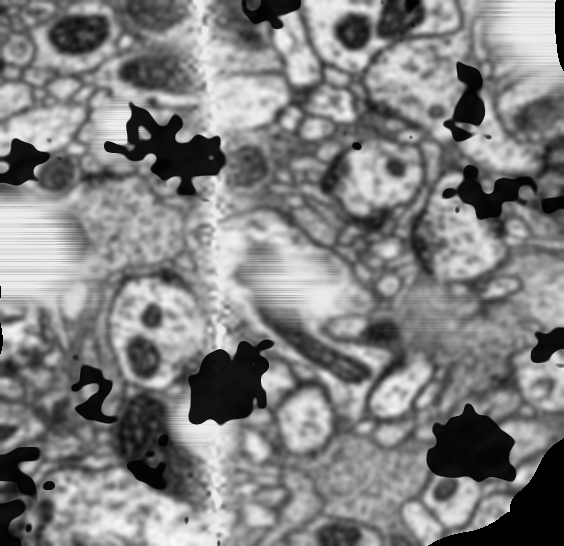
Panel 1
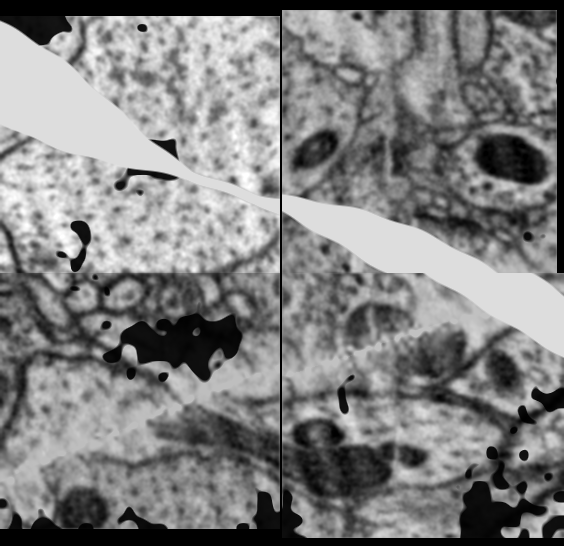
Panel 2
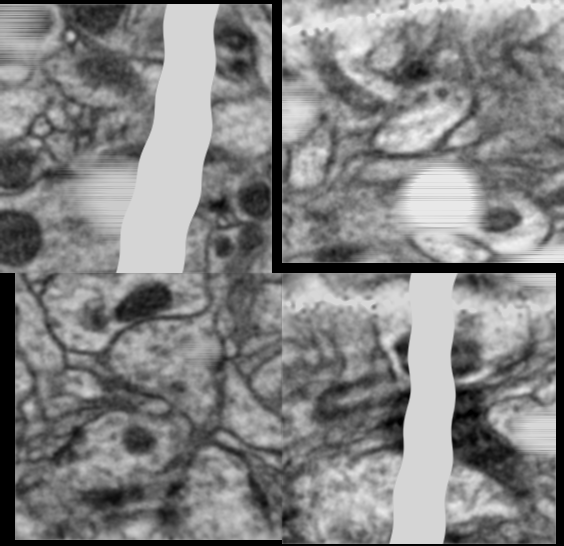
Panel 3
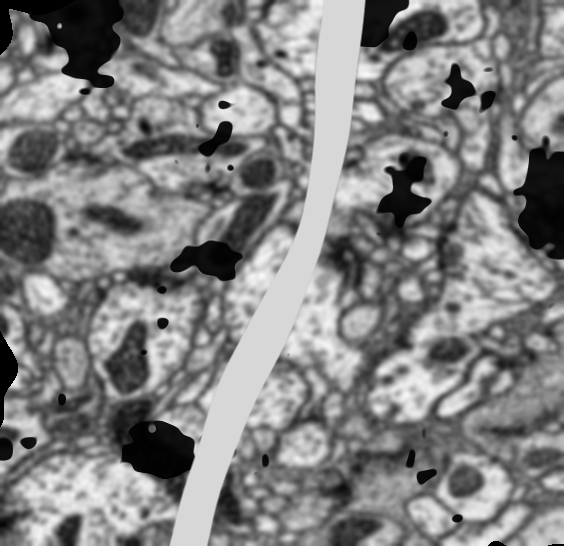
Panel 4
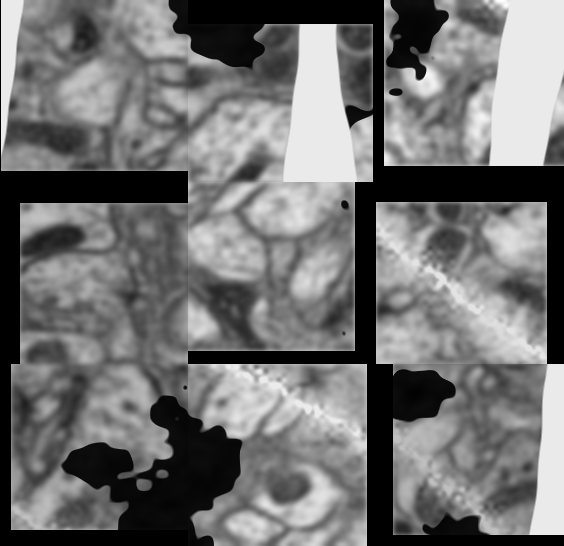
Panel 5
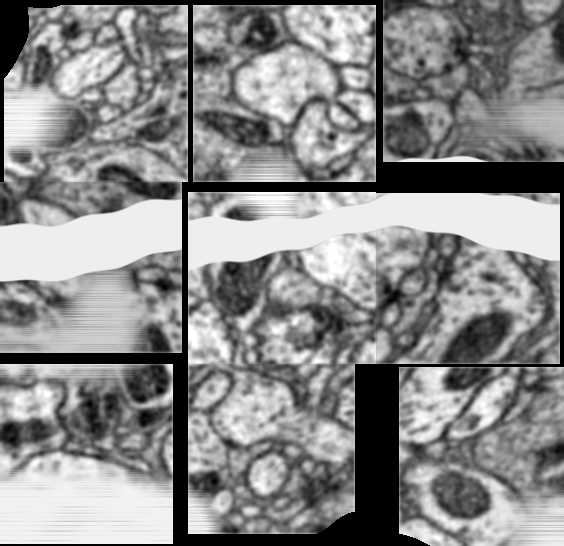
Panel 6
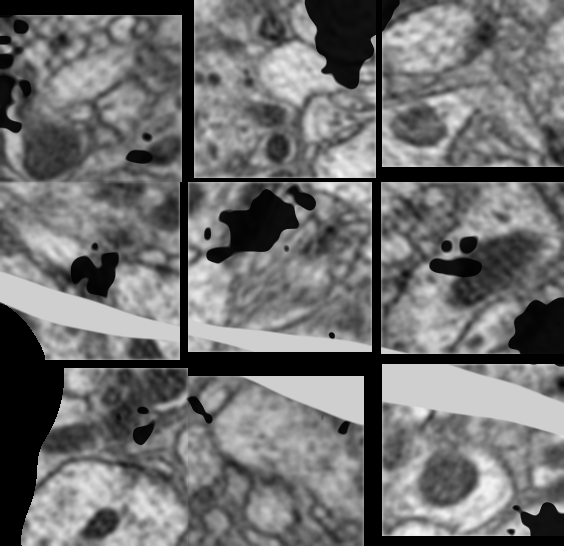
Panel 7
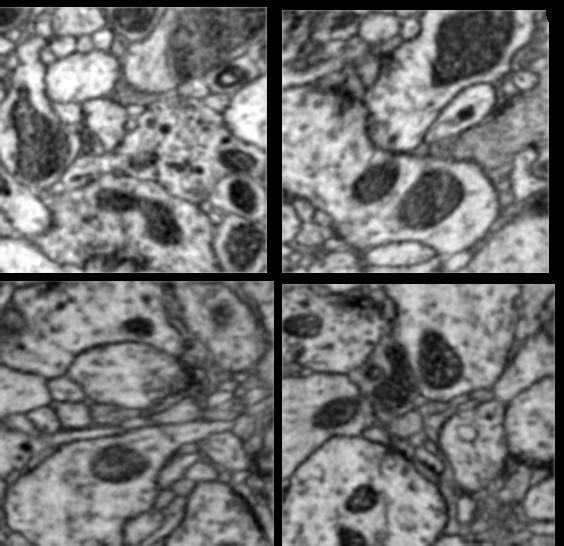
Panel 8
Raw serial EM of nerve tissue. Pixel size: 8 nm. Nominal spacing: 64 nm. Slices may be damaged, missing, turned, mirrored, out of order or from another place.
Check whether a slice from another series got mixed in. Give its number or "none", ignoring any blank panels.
2

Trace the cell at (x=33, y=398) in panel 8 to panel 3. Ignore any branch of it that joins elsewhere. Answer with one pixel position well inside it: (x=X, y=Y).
(x=251, y=129)

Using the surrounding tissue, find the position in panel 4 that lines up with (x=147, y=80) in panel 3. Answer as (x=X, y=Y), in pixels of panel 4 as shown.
(x=183, y=84)

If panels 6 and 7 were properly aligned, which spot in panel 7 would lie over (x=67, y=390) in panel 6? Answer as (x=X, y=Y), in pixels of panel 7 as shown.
(x=89, y=400)

